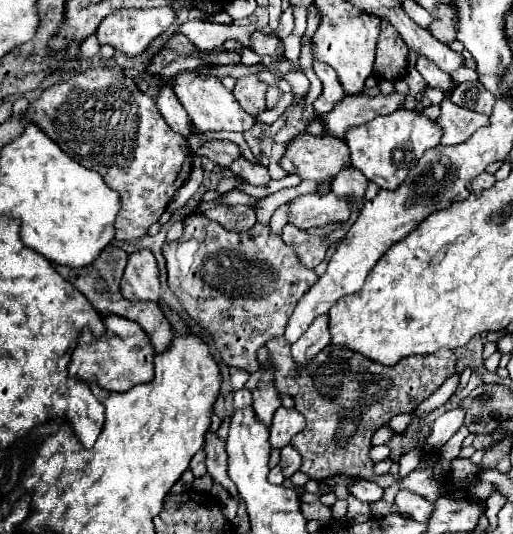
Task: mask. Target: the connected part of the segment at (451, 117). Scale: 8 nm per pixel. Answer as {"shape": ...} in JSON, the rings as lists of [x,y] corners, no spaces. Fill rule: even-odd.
{"shape":[[[445,97],[439,103],[441,115],[439,119],[435,119],[435,123],[443,129],[441,135],[441,145],[457,145],[457,143],[465,143],[479,127],[483,127],[489,117],[469,111],[465,107],[457,107],[449,97]]]}

